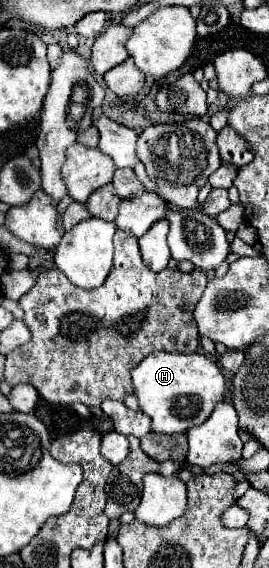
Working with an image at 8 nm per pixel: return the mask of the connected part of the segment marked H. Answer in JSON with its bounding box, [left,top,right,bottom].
[131,351,227,435]

